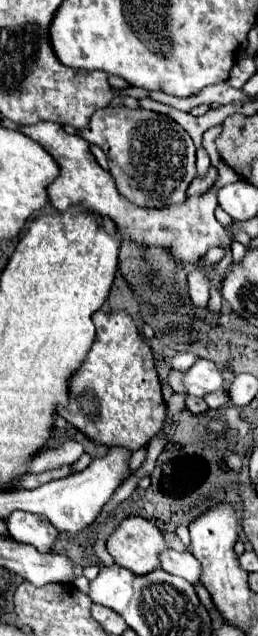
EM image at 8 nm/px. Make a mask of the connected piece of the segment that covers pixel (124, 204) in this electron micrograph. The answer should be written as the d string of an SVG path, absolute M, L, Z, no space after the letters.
M38 122L36 126L18 126L18 130L28 138L36 140L38 144L42 144L42 148L50 156L54 156L54 160L60 166L58 178L48 186L48 196L56 210L62 212L68 206L82 204L88 210L96 210L102 216L110 216L126 240L140 242L144 246L164 246L182 264L184 262L196 264L196 260L202 258L212 246L226 248L232 244L228 230L214 218L214 208L218 206L216 190L224 184L238 180L238 174L230 166L224 166L224 162L220 162L218 166L218 182L204 196L188 198L184 204L176 204L168 208L138 208L118 194L110 172L98 166L96 158L90 152L90 144L84 142L84 138L66 134L64 128L56 126L54 122Z

